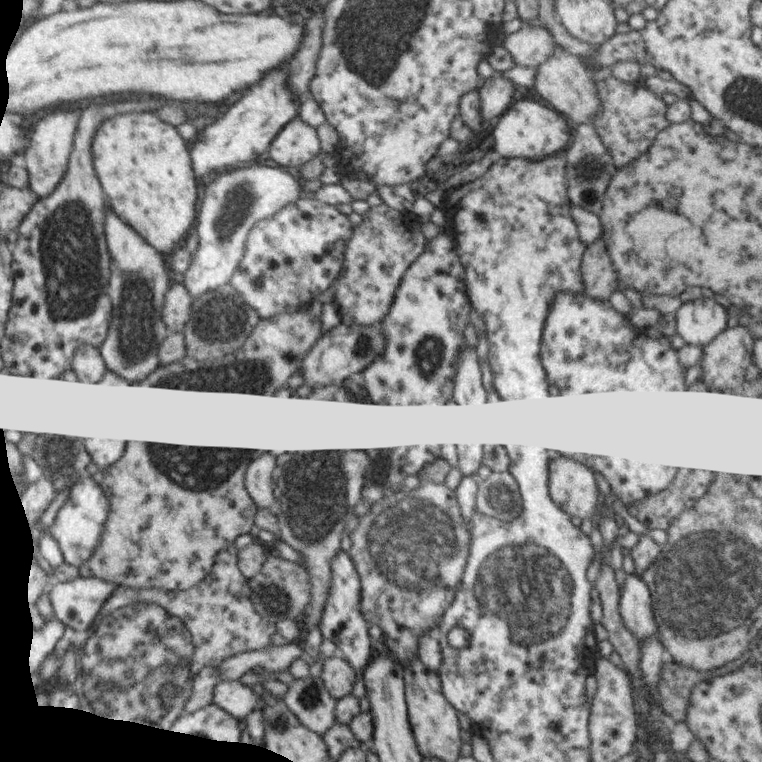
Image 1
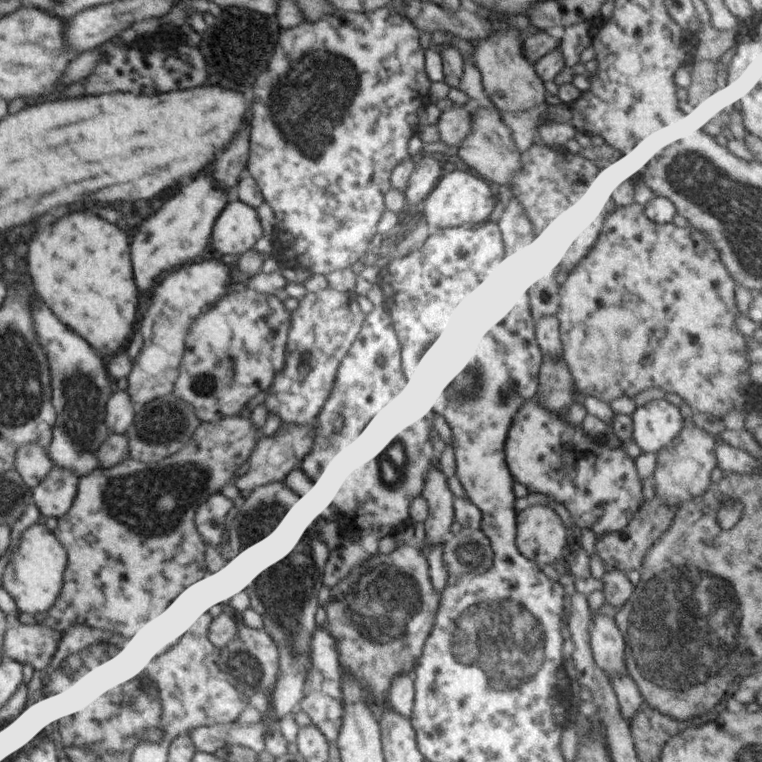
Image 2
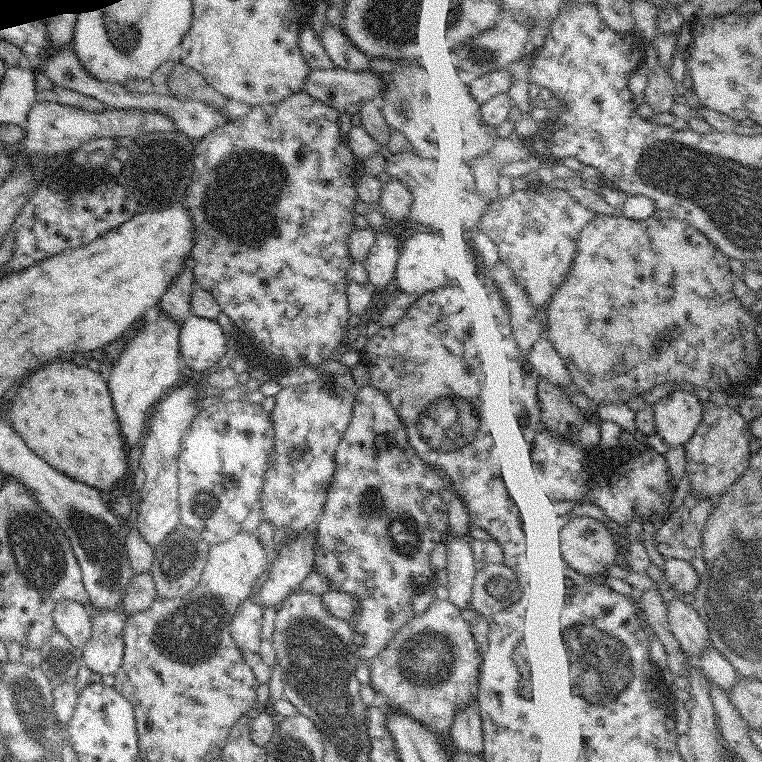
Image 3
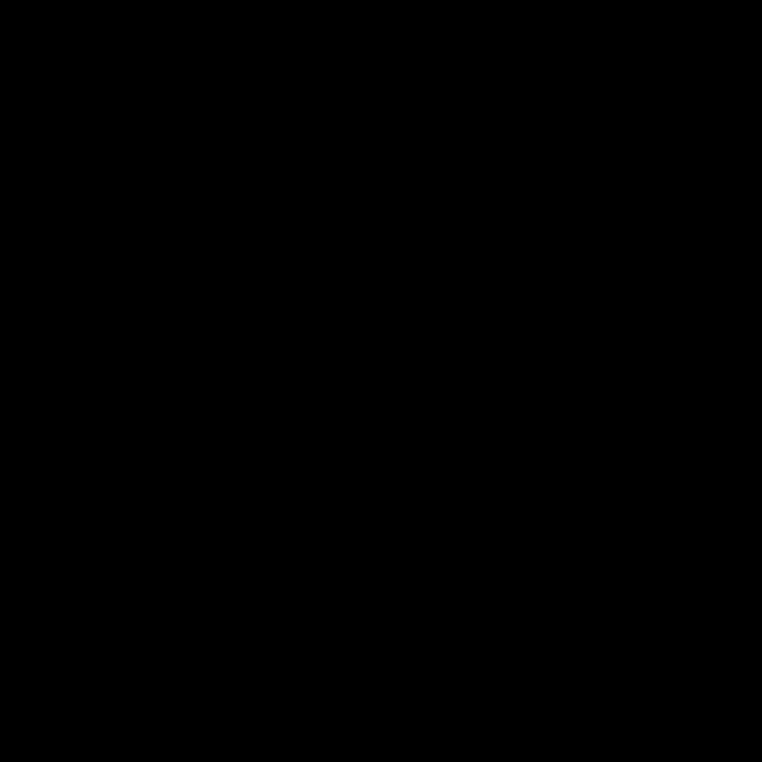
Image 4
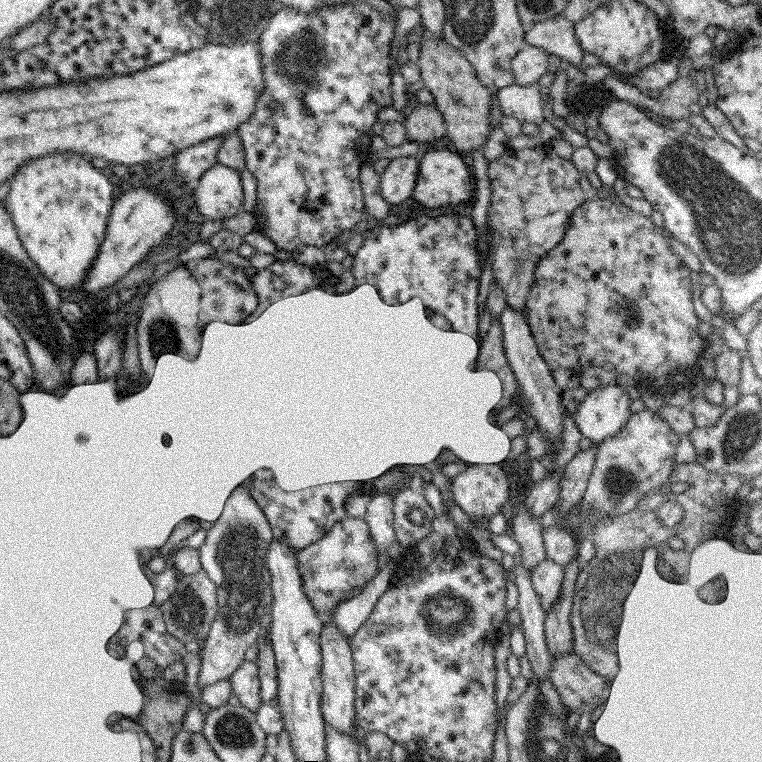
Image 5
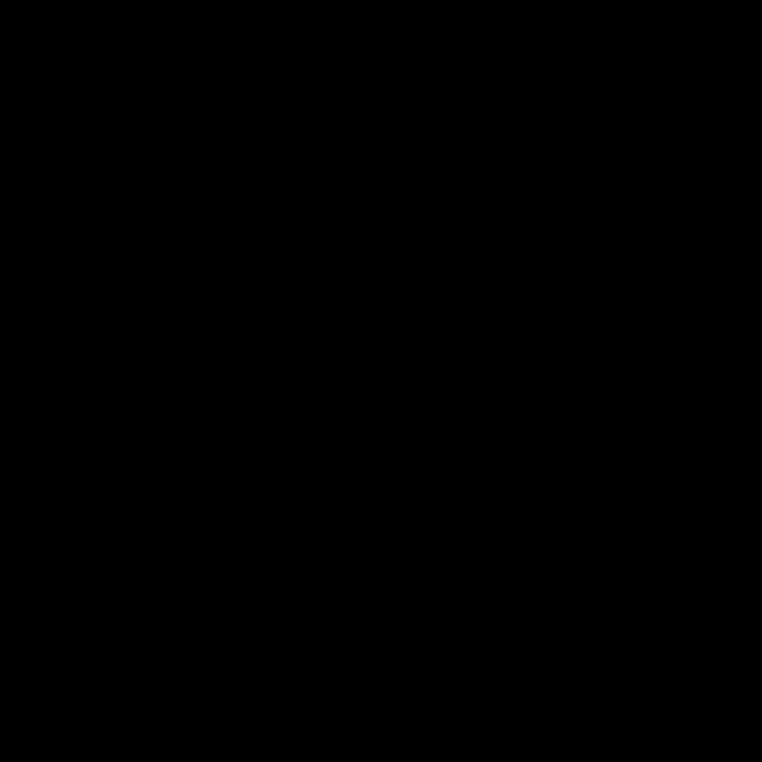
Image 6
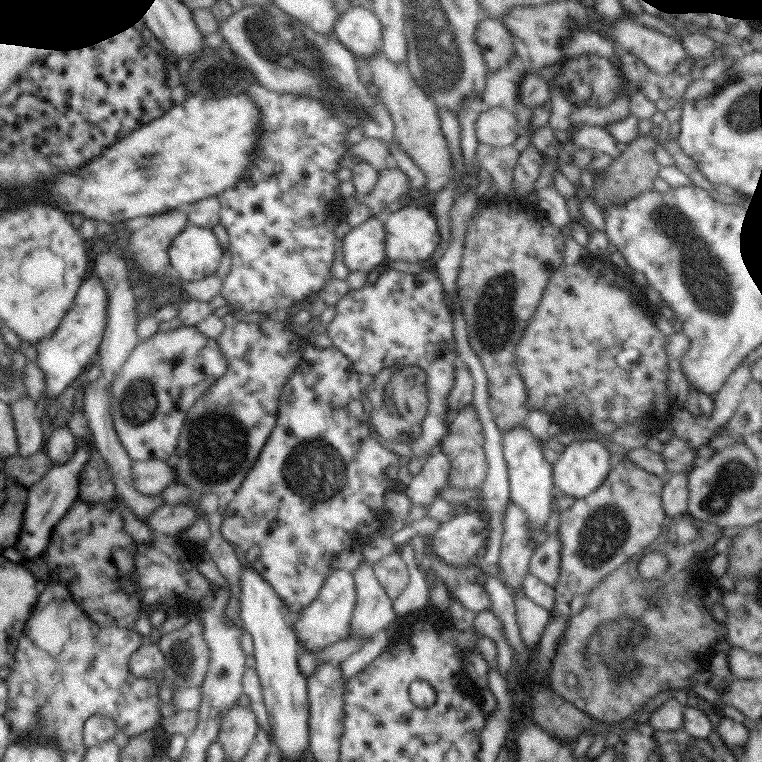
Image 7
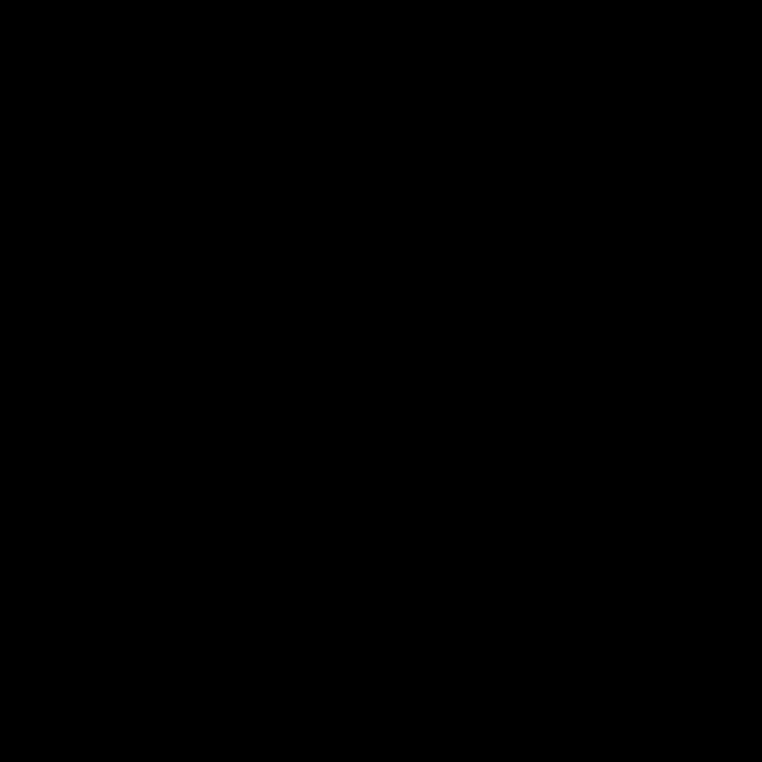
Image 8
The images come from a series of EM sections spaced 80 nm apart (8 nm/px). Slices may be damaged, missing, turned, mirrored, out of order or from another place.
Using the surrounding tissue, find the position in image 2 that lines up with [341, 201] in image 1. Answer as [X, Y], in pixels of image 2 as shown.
[284, 289]

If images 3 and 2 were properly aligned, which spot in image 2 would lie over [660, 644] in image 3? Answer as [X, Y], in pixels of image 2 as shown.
[571, 642]

